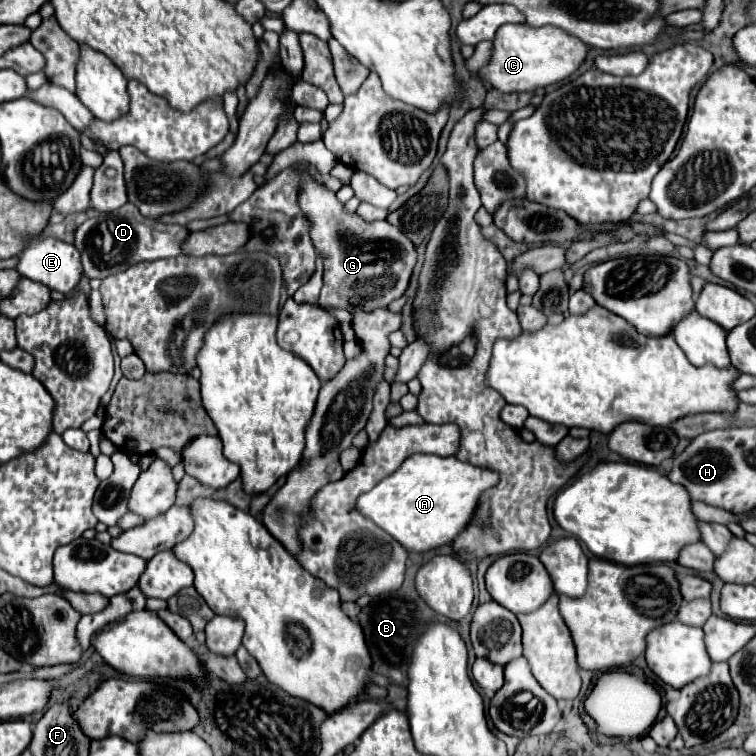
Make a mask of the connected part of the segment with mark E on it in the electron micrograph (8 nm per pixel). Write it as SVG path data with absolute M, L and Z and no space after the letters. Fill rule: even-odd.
M33 237L33 239L29 241L29 247L21 253L17 271L19 271L23 277L33 279L33 281L37 281L37 283L43 283L43 285L47 285L51 291L59 291L59 293L63 293L63 295L73 293L75 287L77 287L79 281L81 281L81 275L83 275L81 255L79 255L79 251L75 249L75 245L65 243L65 241L59 241L59 239L53 239L53 237L47 237L47 239Z

